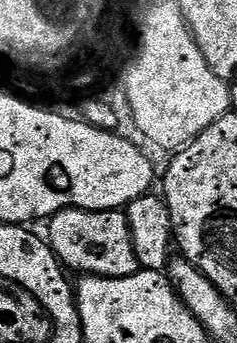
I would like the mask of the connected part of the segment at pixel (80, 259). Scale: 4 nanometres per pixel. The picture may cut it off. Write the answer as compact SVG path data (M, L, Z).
M60 210L48 219L47 241L62 267L95 278L126 278L139 270L131 228L121 210Z

